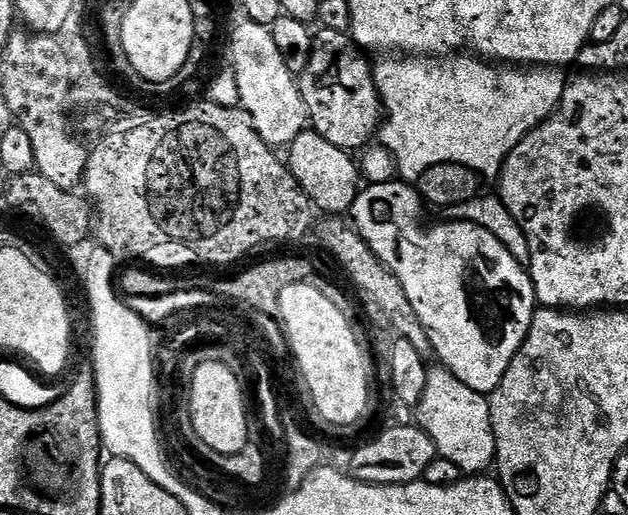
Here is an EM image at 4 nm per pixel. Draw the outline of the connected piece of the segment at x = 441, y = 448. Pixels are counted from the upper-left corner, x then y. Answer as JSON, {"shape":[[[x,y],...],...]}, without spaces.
{"shape":[[[442,366],[427,369],[425,394],[414,405],[414,423],[431,438],[438,455],[453,462],[464,475],[486,473],[494,463],[496,439],[493,437],[491,401],[477,390],[469,390],[459,379]]]}

